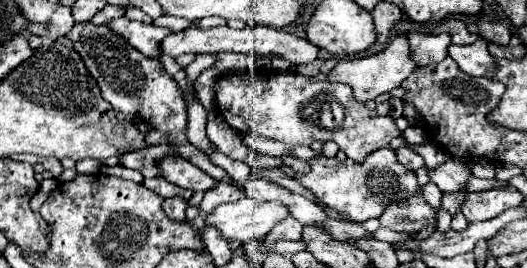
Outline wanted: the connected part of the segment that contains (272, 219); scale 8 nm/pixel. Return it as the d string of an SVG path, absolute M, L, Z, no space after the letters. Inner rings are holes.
M241 197L235 203L219 205L205 221L219 229L225 239L249 241L263 239L277 223L287 219L291 213L279 201L255 201Z

